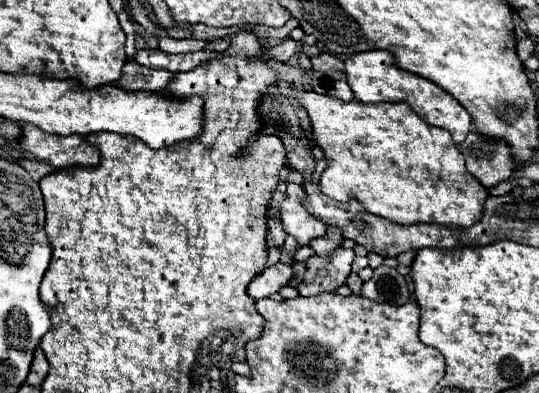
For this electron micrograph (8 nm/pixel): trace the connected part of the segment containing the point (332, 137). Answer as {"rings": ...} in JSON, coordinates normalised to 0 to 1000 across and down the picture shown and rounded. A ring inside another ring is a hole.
{"rings":[[[571,232],[560,247],[560,267],[579,303],[586,369],[601,379],[601,394],[609,405],[609,430],[594,455],[594,486],[601,496],[638,517],[660,506],[679,537],[742,573],[816,567],[842,578],[872,578],[894,552],[905,481],[865,435],[861,399],[842,369],[835,338],[827,338],[827,328],[790,318],[790,308],[768,293],[753,272],[753,262],[638,262],[609,242]]]}

